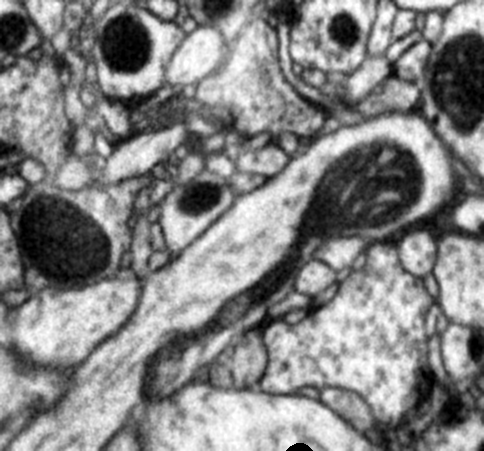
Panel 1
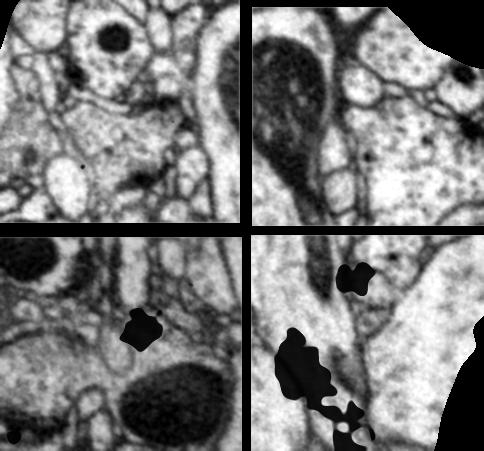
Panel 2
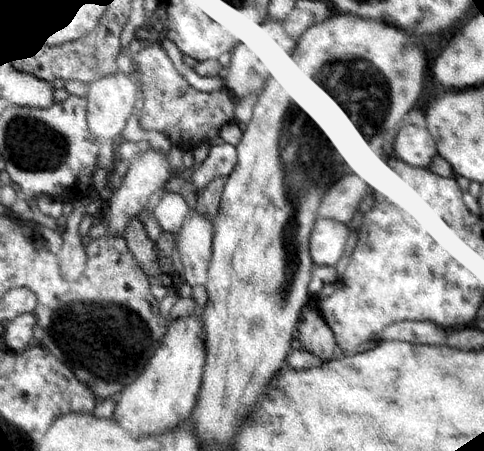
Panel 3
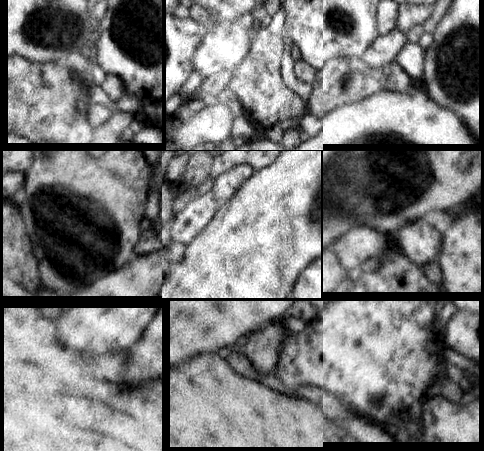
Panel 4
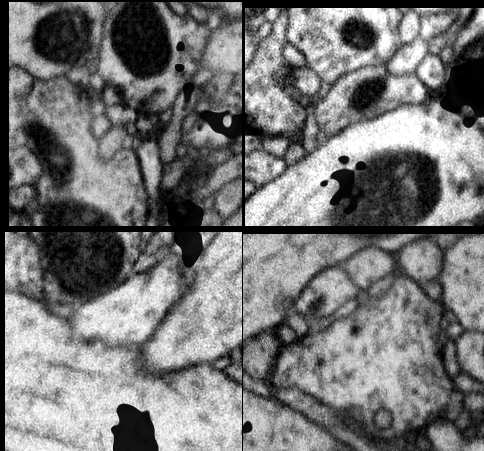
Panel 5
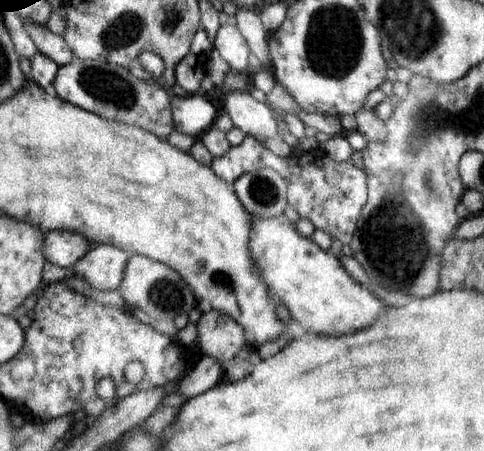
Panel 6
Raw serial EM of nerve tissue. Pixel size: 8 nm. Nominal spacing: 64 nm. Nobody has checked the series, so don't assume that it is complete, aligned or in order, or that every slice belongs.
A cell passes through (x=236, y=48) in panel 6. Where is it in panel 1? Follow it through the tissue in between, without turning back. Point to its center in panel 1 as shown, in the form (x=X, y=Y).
(x=202, y=53)

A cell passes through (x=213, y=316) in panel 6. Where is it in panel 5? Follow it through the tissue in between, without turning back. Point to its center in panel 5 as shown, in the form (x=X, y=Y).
(x=257, y=358)

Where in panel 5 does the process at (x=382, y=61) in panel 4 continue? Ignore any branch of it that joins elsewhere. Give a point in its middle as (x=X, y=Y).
(x=407, y=61)

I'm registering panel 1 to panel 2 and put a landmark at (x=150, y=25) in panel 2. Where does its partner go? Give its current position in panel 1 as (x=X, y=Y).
(x=379, y=55)

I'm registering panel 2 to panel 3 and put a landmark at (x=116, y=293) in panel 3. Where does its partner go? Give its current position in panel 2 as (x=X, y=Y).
(x=166, y=357)

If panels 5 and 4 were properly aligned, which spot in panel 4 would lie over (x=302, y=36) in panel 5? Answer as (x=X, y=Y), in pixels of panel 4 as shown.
(x=297, y=28)

